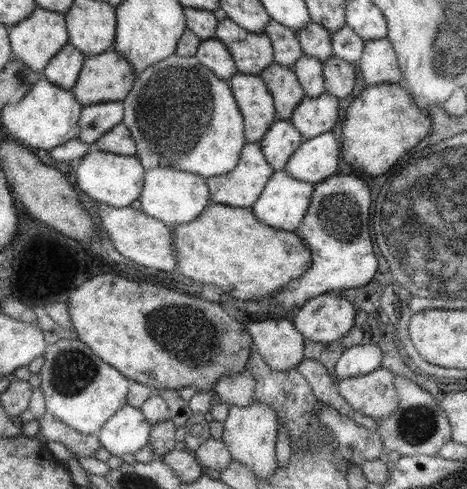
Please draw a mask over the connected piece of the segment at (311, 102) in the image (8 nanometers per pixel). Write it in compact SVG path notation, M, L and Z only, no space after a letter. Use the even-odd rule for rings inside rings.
M326 92L317 97L305 97L298 103L291 123L306 139L332 131L338 120L339 98Z

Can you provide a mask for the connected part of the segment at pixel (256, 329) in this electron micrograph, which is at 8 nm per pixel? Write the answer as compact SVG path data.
M266 320L266 322L250 322L247 332L253 339L254 348L262 359L274 371L290 371L298 367L304 360L304 336L296 331L290 320Z

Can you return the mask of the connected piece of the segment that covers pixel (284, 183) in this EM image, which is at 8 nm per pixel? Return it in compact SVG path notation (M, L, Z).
M285 169L274 171L251 209L264 224L292 232L304 220L313 192L314 184L292 178Z

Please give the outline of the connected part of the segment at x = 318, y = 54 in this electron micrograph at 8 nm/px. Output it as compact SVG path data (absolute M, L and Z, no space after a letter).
M314 21L296 32L304 55L326 62L333 56L332 33Z

